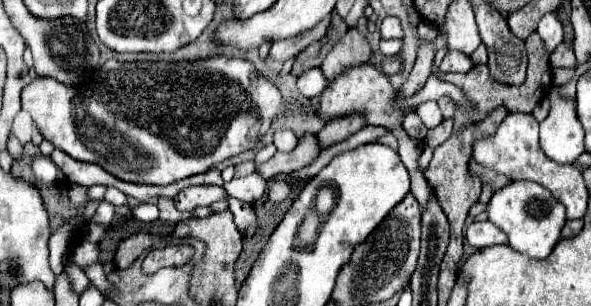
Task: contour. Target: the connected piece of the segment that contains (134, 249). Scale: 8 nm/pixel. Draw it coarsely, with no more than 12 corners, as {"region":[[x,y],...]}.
{"region":[[140,232],[120,243],[118,269],[128,269],[148,248],[148,233]]}

